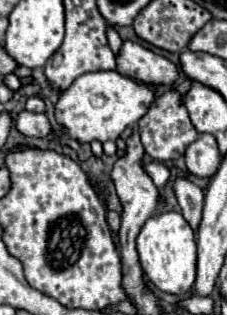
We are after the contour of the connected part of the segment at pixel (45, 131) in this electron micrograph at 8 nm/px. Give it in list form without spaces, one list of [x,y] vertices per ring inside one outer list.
[[[22,111],[16,117],[16,129],[26,137],[48,137],[52,131],[52,125],[44,113]]]

